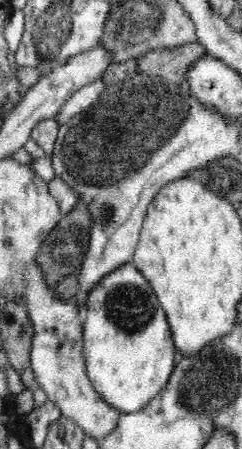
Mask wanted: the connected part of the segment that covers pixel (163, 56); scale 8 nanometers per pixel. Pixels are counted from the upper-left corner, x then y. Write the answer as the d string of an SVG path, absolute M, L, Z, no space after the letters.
M199 42L166 50L155 49L138 58L137 73L158 76L169 83L182 83L185 81L189 67L205 55L207 49Z

